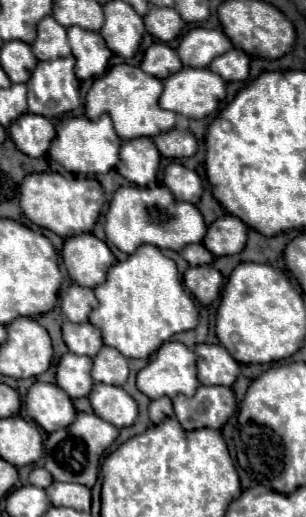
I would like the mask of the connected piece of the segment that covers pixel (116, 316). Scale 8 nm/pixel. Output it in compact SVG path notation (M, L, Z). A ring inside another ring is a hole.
M142 244L124 262L116 262L102 284L94 288L98 308L90 312L90 322L102 330L106 346L118 348L126 358L148 358L172 336L198 326L198 310L184 288L176 262L152 244Z

